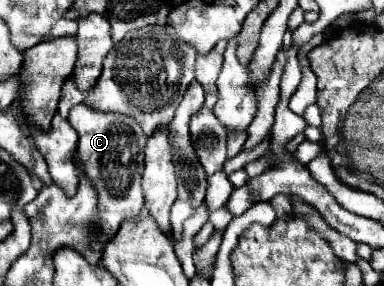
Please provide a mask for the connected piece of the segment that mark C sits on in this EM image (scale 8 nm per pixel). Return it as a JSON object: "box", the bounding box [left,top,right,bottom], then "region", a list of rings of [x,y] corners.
{"box":[69,105,147,239],"region":[[[77,105],[69,113],[69,123],[79,133],[77,161],[83,165],[85,175],[99,195],[99,227],[103,235],[113,239],[125,221],[139,217],[143,209],[141,173],[143,173],[143,149],[147,135],[139,129],[139,123],[119,113],[99,113],[87,105]]]}

